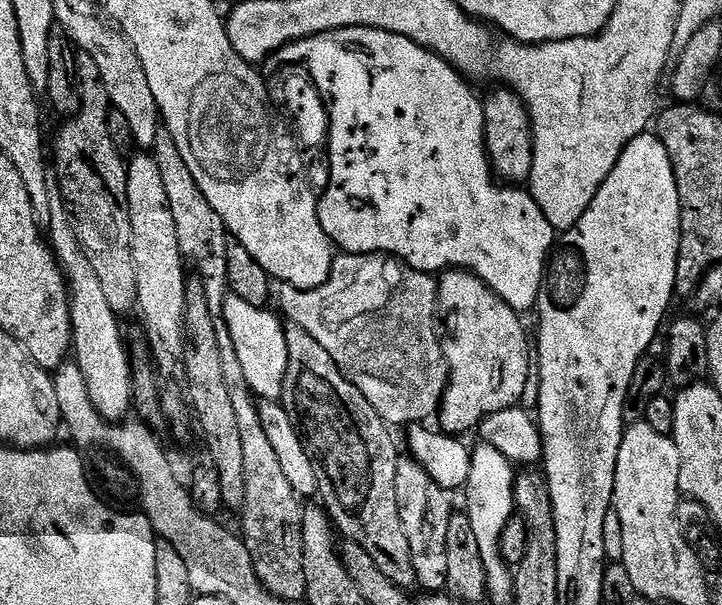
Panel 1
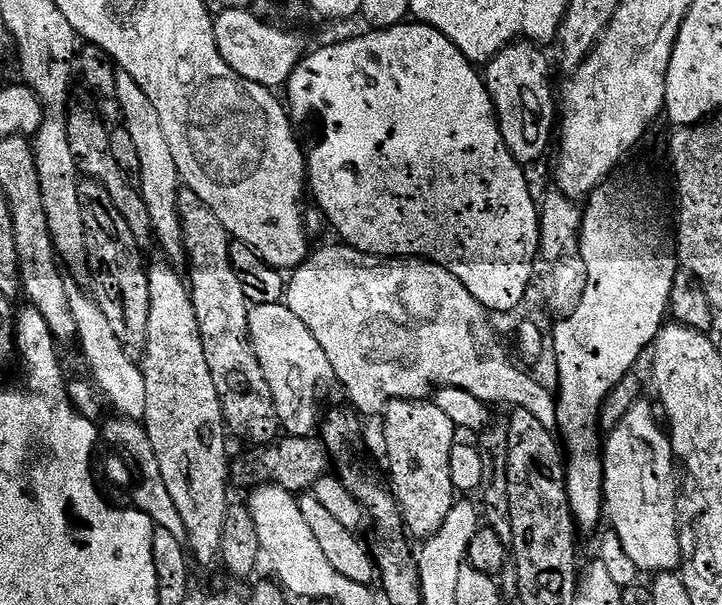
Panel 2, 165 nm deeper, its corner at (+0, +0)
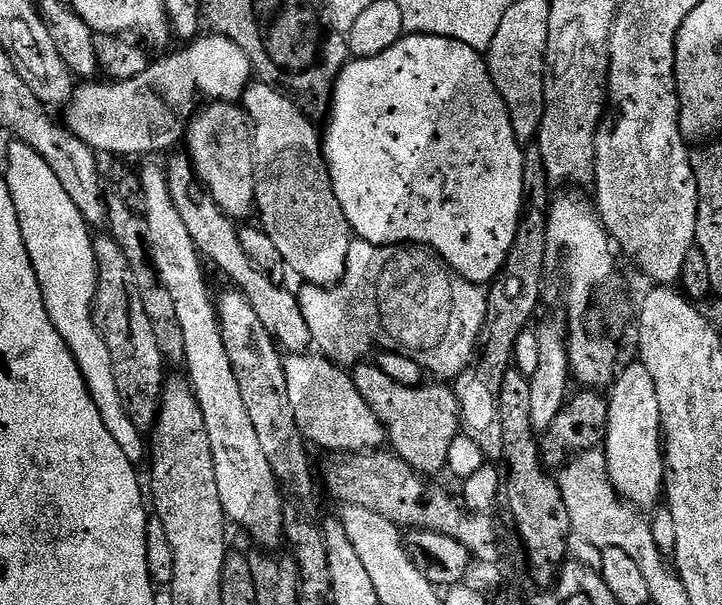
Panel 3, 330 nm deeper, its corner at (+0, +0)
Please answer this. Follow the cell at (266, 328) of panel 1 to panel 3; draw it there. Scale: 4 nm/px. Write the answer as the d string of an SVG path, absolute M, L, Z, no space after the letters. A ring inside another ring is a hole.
M292 354L284 361L286 370L286 386L290 389L290 406L294 406L294 418L299 432L311 445L324 448L326 452L364 452L379 449L386 440L386 433L381 421L358 394L351 375L341 365L333 364L323 354Z

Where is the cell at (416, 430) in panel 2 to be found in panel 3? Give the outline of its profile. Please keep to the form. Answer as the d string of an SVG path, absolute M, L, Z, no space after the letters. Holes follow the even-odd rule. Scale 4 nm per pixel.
M375 362L357 363L350 375L358 394L366 398L383 424L391 451L402 457L414 471L423 472L429 478L435 477L435 472L443 473L448 466L450 442L462 432L460 403L455 391L449 385L447 388L444 382L428 382L418 388L400 386L394 378L382 374Z

